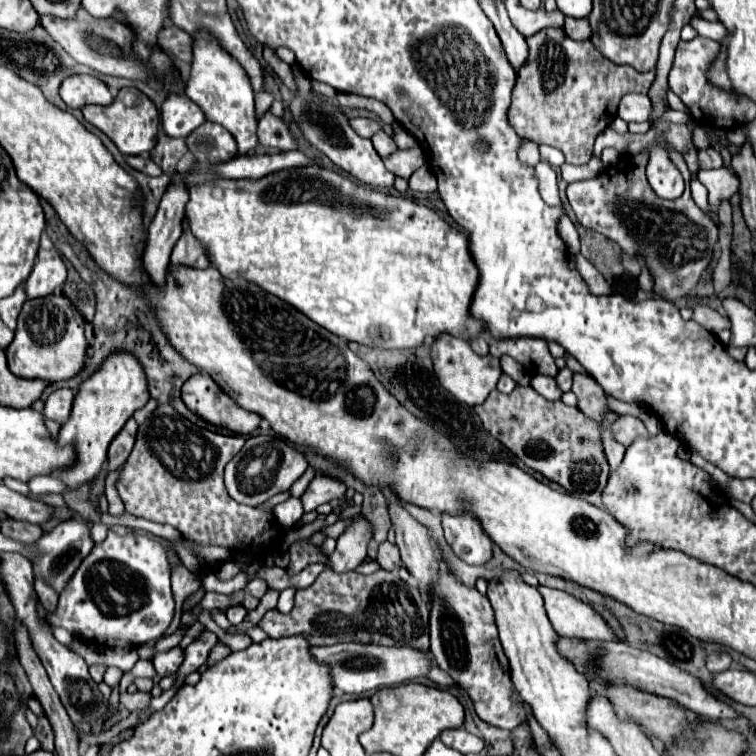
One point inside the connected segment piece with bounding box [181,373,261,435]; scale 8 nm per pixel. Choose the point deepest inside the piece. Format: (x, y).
(201, 394)

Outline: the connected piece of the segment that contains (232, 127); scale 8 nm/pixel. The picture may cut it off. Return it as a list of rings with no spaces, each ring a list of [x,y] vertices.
[[[199,29],[193,35],[193,61],[191,75],[185,85],[185,95],[193,99],[205,113],[205,117],[213,123],[223,125],[237,141],[239,153],[245,155],[257,145],[257,119],[253,107],[253,87],[251,81],[241,67],[241,63],[225,51],[217,37],[213,39],[207,29]]]

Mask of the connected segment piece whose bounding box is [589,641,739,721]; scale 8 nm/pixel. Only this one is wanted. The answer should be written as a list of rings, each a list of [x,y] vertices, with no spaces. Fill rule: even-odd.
[[[589,641],[589,645],[601,645],[605,647],[605,659],[603,665],[605,665],[605,671],[607,671],[607,679],[609,681],[615,681],[615,683],[629,683],[629,685],[637,685],[639,689],[643,691],[649,691],[649,693],[657,693],[657,695],[663,695],[663,697],[669,697],[677,703],[681,703],[683,707],[687,707],[689,711],[695,711],[697,715],[701,717],[707,717],[707,719],[735,719],[739,717],[739,713],[729,707],[727,703],[723,703],[721,699],[717,699],[715,695],[711,695],[705,685],[701,683],[701,679],[693,677],[691,673],[685,673],[683,669],[677,669],[673,663],[669,661],[663,661],[661,657],[649,653],[649,651],[641,651],[641,649],[633,649],[629,643],[625,641],[619,641],[619,643],[597,643],[597,641]]]

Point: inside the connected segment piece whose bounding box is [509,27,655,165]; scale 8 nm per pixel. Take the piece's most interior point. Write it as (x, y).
(566, 94)

